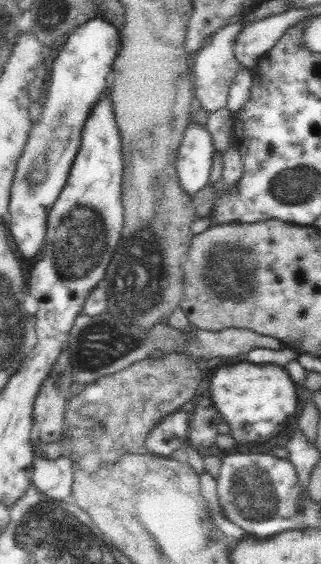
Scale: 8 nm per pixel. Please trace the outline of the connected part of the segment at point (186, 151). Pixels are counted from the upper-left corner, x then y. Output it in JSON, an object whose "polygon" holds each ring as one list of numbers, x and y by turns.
{"polygon":[[191,121,185,129,176,155,179,183,191,197,208,184,214,151,214,143,207,127]]}

